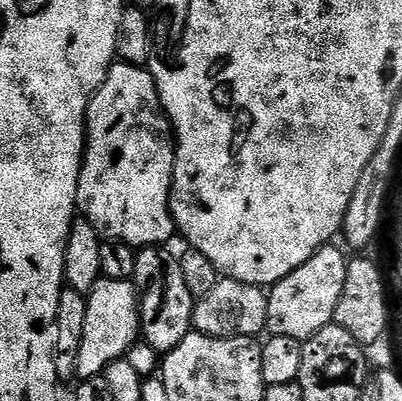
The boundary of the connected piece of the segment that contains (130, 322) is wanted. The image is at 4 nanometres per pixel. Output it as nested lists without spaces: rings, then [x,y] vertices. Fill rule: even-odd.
[[[100,277],[95,288],[87,295],[85,333],[81,337],[81,349],[75,358],[76,376],[80,380],[102,376],[109,364],[126,356],[140,335],[139,296],[134,282]]]

